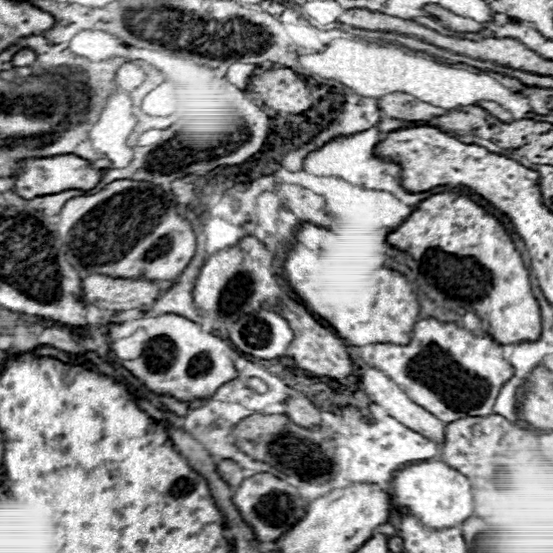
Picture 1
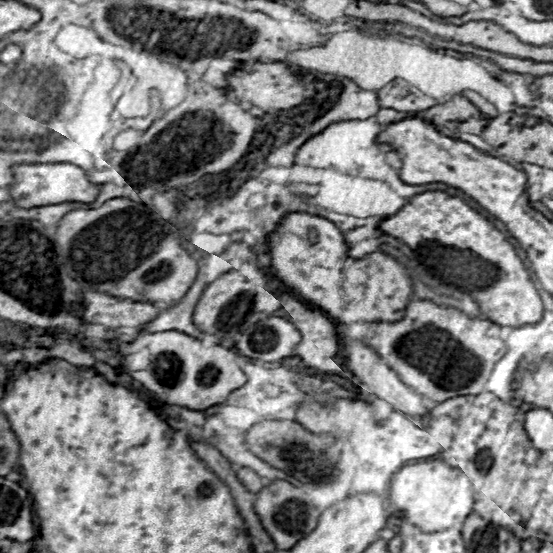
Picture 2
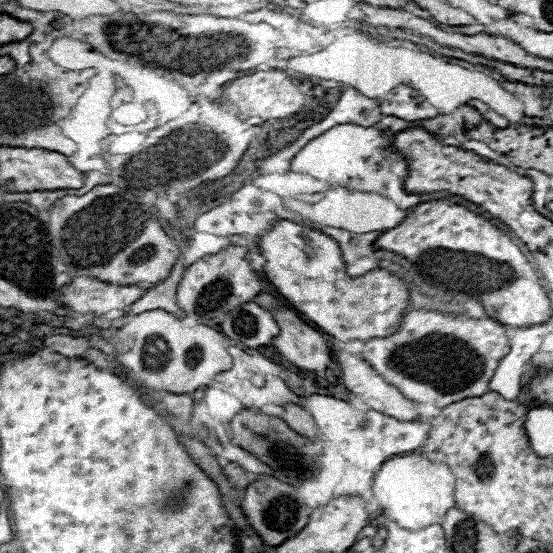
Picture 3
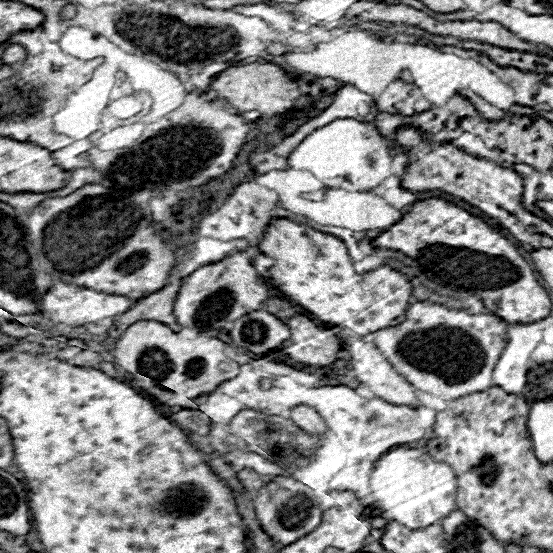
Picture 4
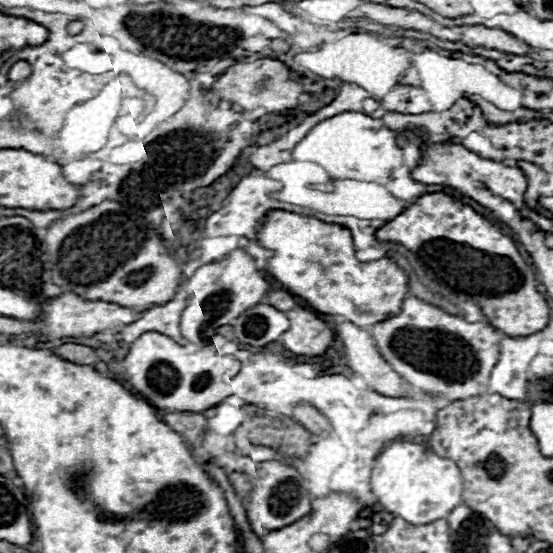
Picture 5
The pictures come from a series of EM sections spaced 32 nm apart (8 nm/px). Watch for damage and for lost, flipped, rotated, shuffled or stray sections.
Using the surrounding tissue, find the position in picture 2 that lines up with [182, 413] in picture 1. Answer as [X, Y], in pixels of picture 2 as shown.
[196, 420]

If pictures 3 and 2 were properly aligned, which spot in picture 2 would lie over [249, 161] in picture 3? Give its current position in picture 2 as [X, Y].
[250, 154]

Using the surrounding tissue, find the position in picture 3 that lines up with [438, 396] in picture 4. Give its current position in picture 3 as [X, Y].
[431, 404]

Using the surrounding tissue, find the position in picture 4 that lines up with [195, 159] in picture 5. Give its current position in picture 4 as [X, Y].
[188, 161]

